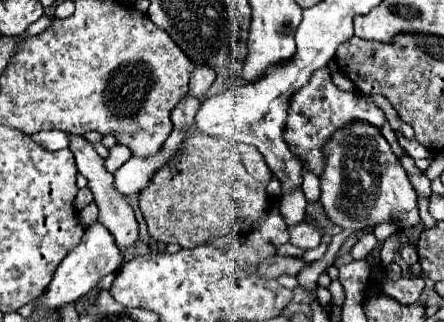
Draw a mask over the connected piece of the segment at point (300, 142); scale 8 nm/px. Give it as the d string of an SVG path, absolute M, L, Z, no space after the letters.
M321 68L321 72L315 72L313 80L305 88L297 90L293 100L291 100L287 128L285 128L285 142L289 144L293 154L299 160L305 160L305 164L319 176L321 168L325 164L323 154L321 154L321 146L329 140L329 136L335 128L341 128L341 126L345 126L347 122L353 122L353 120L365 120L365 122L381 128L383 122L385 122L385 114L365 96L339 90L331 82L329 70Z

